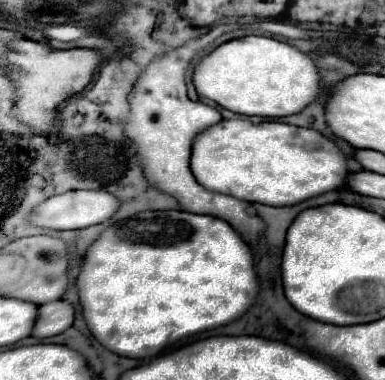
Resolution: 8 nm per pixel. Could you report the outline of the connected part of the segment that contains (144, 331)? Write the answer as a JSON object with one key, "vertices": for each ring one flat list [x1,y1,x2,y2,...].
{"vertices":[[175,209,143,211,103,229,83,257,75,287,83,319,91,335,105,349,123,357,149,359,183,337,227,325,241,317,255,301,259,281,249,245,237,237,227,221]]}

